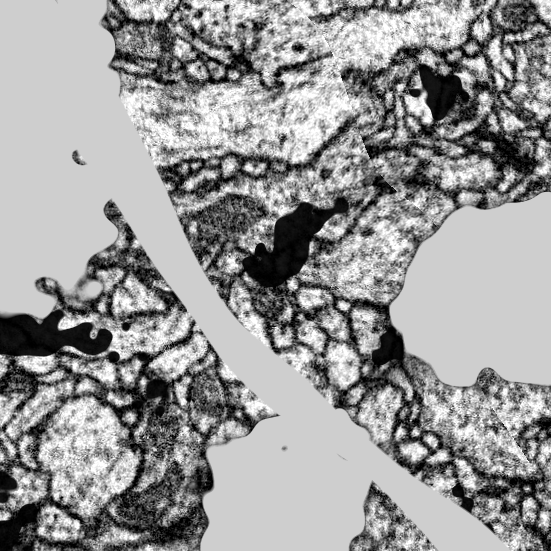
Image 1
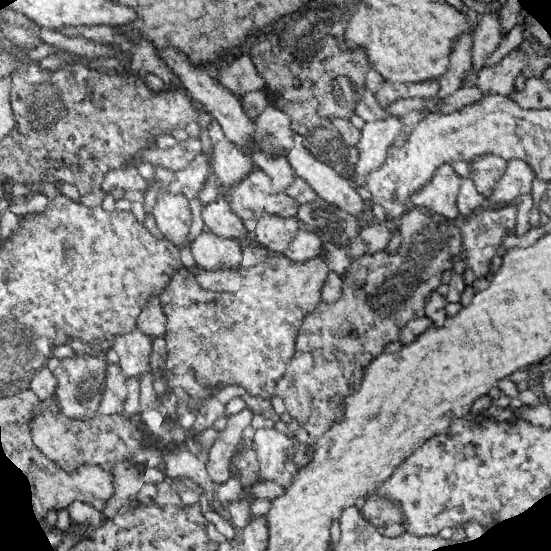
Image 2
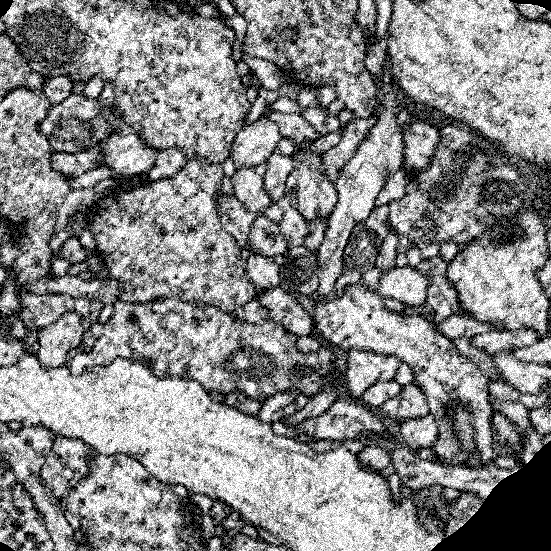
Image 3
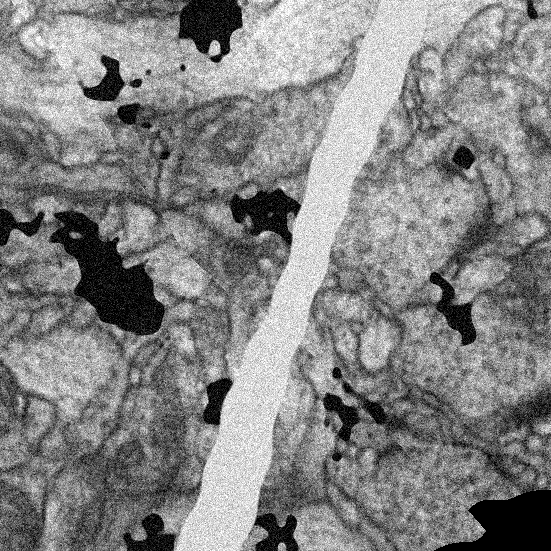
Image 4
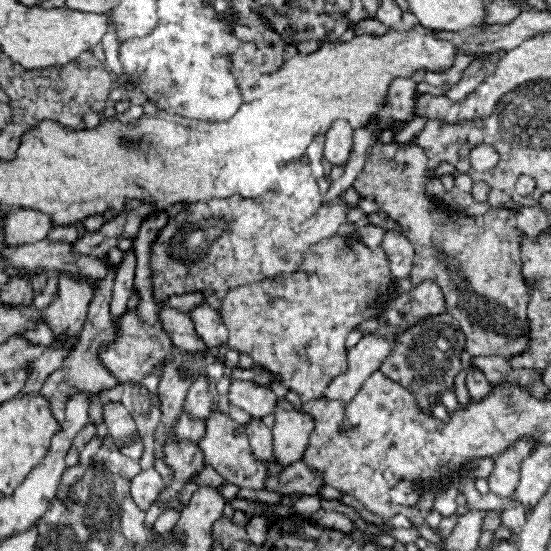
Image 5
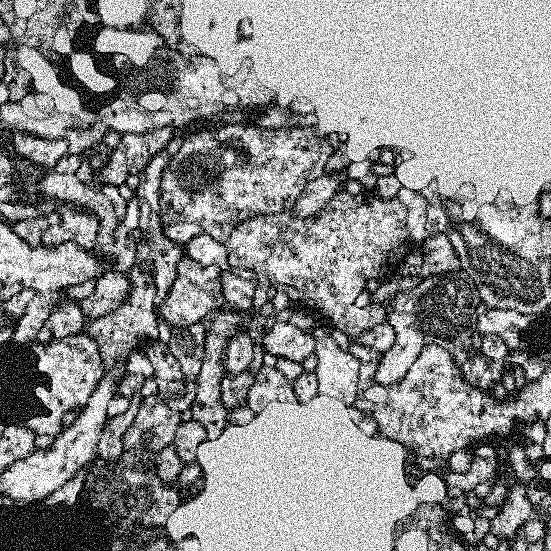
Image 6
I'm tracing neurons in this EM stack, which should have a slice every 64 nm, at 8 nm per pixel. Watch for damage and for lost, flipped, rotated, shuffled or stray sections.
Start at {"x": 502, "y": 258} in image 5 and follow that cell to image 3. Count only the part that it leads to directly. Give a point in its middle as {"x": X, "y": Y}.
{"x": 27, "y": 190}

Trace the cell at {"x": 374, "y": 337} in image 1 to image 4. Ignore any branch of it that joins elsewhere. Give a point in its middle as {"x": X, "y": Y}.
{"x": 346, "y": 305}

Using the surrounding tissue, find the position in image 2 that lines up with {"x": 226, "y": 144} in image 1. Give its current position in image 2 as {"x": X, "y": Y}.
{"x": 447, "y": 340}

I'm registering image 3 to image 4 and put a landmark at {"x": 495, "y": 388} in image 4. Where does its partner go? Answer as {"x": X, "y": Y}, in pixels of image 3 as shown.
{"x": 185, "y": 46}

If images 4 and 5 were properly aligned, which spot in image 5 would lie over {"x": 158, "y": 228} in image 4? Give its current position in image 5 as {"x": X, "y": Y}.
{"x": 94, "y": 306}

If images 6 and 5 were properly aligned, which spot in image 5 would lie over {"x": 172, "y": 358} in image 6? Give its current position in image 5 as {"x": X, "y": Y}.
{"x": 125, "y": 412}

